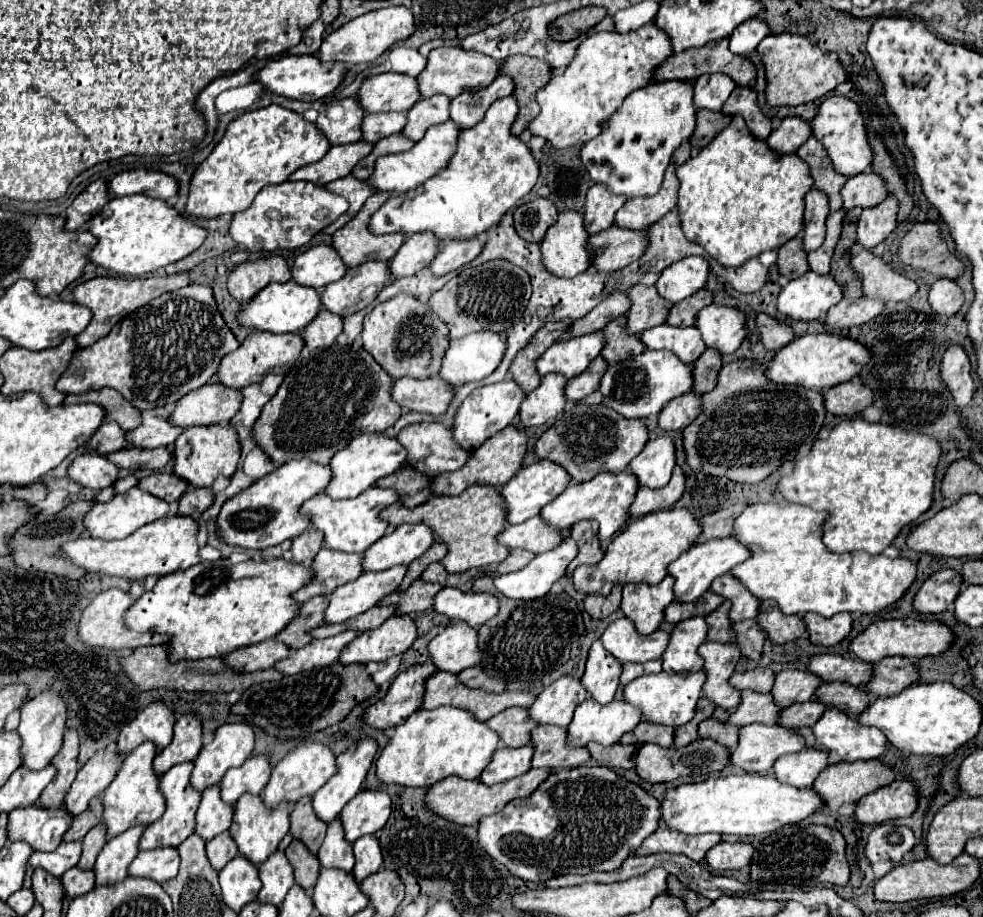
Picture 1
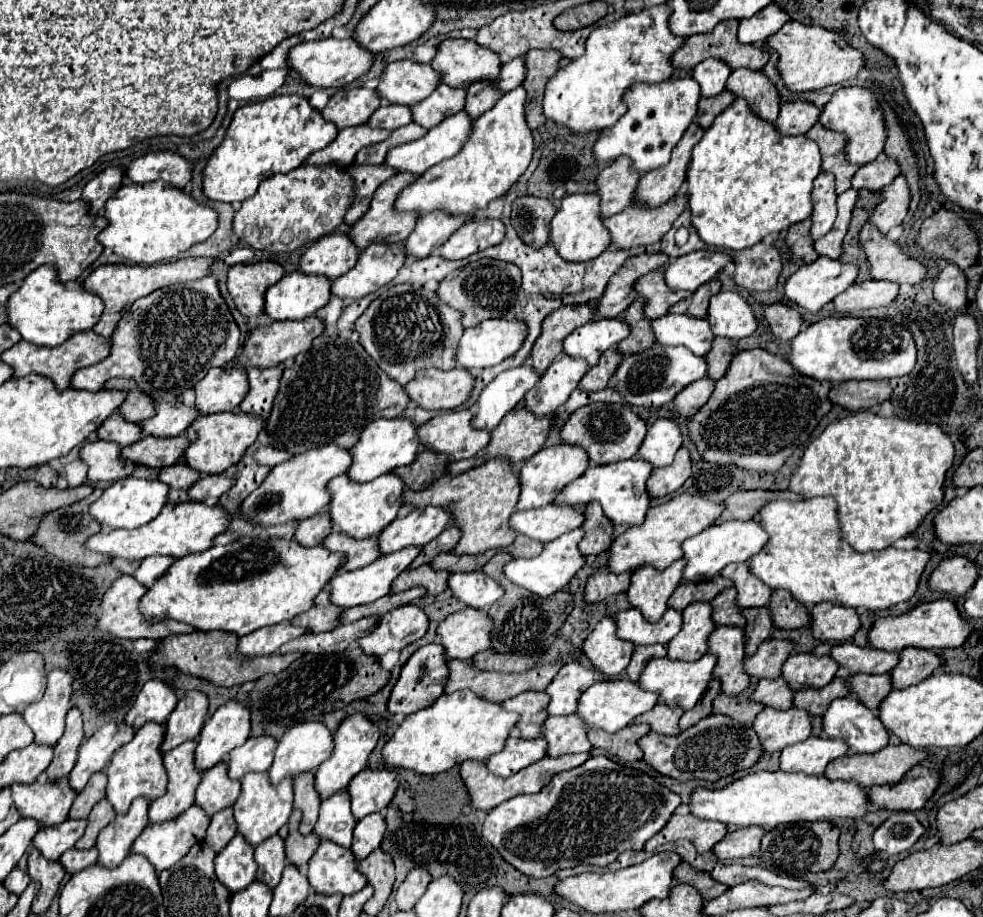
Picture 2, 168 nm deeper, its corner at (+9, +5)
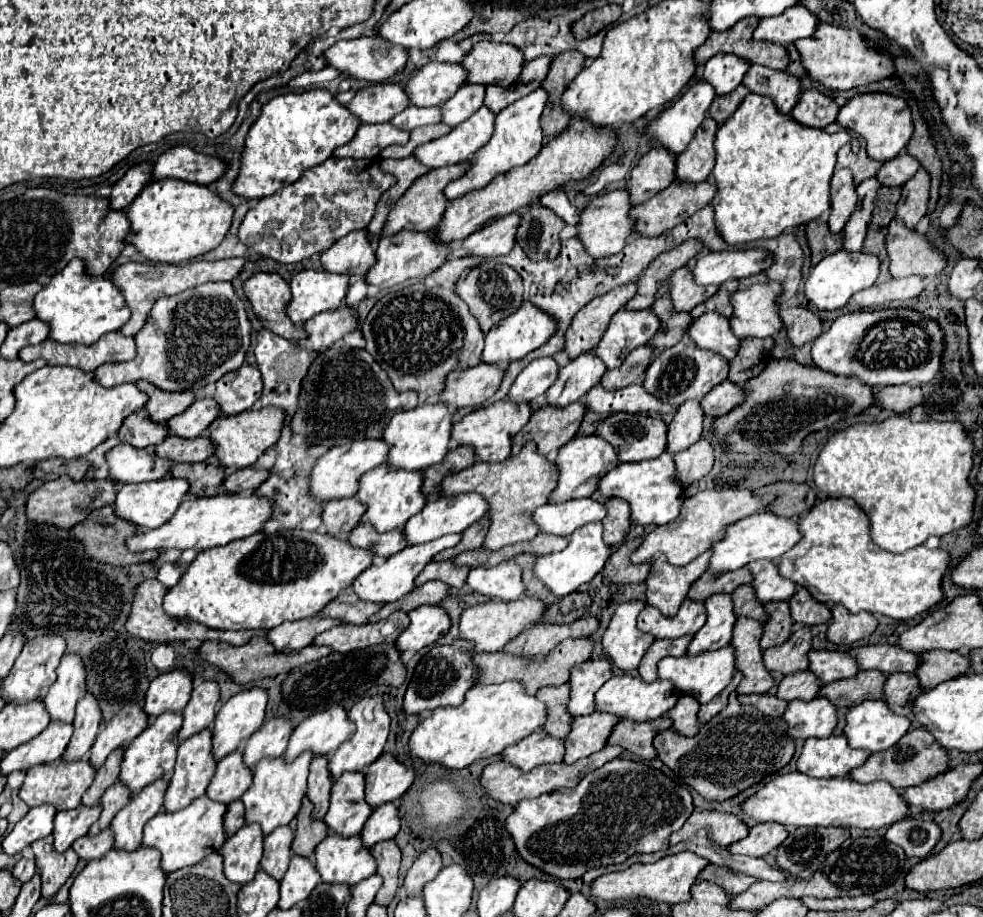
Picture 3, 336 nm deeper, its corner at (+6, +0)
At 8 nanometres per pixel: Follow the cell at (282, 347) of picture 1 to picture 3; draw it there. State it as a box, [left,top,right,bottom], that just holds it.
[298,307,358,351]

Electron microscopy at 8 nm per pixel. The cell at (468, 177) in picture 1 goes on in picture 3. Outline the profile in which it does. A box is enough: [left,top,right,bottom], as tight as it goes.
[442,87,546,201]

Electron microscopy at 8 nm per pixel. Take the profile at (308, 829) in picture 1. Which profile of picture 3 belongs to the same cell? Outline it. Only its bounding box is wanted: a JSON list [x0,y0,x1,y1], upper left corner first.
[306,759,334,819]

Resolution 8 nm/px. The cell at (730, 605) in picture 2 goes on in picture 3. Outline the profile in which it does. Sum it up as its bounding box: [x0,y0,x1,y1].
[732,585,766,623]

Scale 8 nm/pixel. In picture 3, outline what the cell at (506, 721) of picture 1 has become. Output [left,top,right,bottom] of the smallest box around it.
[536,685,572,739]

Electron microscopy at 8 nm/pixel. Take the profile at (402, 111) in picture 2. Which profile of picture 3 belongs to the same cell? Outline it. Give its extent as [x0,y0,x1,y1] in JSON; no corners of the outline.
[390,107,440,131]

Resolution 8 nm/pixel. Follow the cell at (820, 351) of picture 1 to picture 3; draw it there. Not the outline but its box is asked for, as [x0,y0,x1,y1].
[810,309,942,385]

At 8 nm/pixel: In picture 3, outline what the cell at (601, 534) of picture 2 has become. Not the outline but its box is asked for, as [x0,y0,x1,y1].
[602,499,630,547]

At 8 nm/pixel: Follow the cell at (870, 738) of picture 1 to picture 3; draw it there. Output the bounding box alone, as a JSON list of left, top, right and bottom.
[844,701,910,753]

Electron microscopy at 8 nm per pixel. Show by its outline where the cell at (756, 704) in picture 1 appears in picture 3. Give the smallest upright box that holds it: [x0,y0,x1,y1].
[776,671,822,701]

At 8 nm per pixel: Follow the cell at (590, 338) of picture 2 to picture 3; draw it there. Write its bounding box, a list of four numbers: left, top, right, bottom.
[596,311,658,369]

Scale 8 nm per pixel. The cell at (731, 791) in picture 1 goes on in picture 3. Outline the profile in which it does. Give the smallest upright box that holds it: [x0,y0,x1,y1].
[742,771,908,831]

